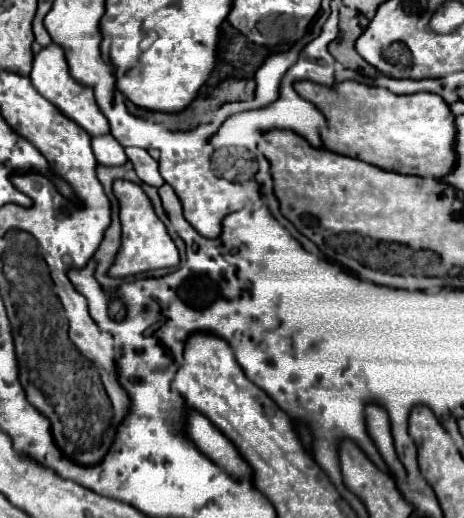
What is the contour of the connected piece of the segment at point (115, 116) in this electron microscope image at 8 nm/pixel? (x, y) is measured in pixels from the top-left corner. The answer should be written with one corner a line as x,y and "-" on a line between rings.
112,102
112,110
102,110
108,118
110,134
126,148
140,146
144,150
158,148
160,150
160,126
146,122
142,118
134,118
122,102

